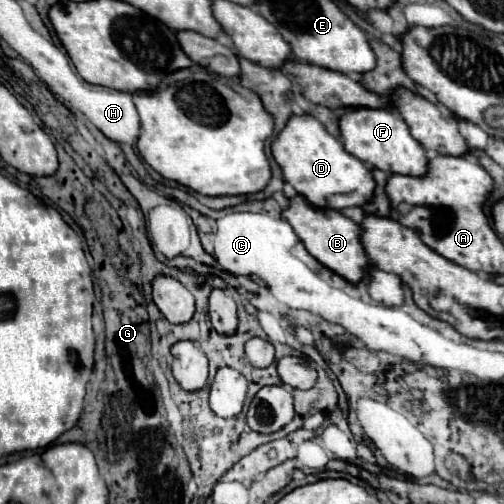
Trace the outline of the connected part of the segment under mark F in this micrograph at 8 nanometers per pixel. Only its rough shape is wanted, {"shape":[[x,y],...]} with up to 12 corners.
{"shape":[[387,109],[341,117],[345,149],[375,169],[421,177],[429,157]]}

